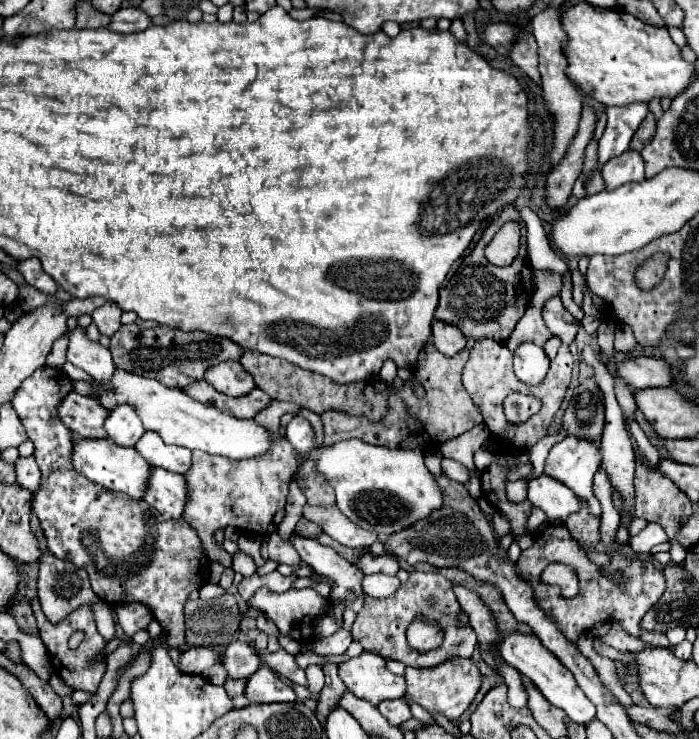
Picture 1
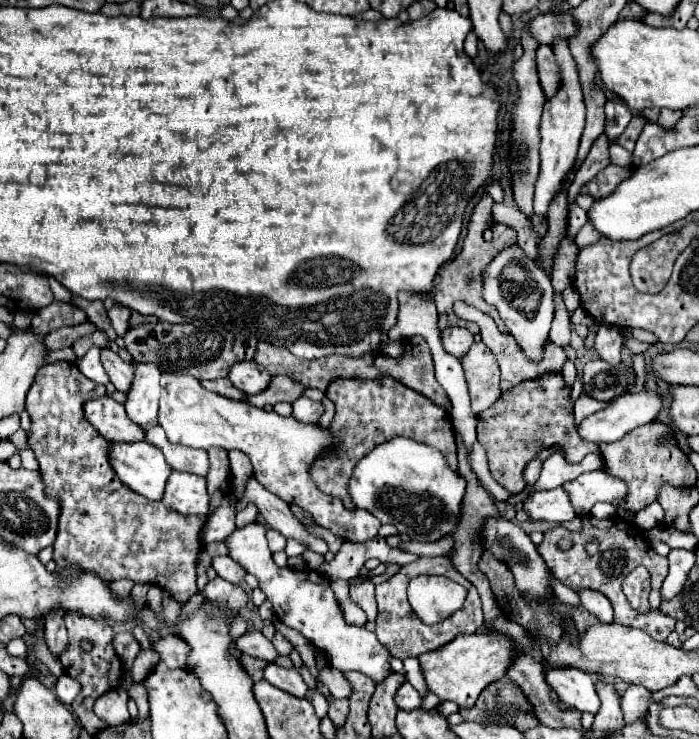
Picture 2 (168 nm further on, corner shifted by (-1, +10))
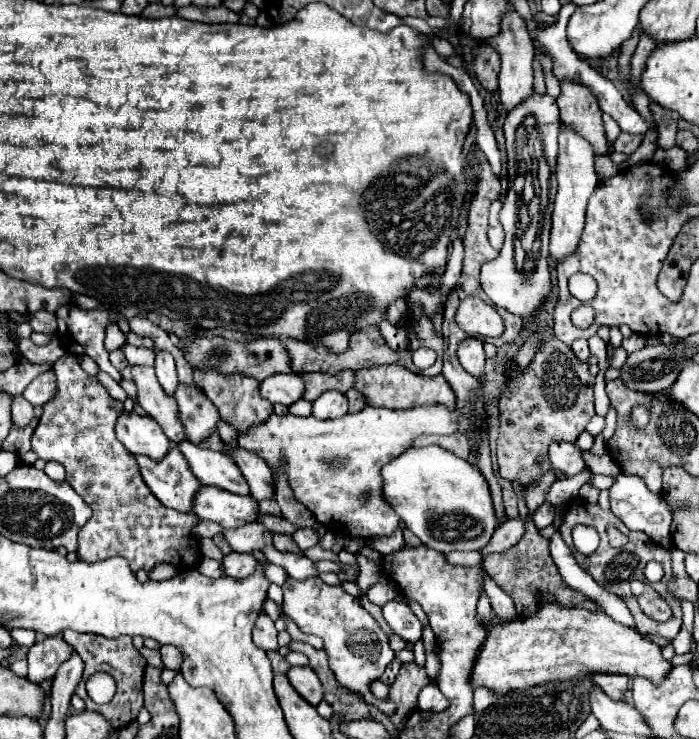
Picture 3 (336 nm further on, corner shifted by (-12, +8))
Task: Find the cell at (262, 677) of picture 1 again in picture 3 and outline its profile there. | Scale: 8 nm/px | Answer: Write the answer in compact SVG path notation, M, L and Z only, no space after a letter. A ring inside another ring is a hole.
M310 666L304 668L290 668L288 670L288 678L292 682L292 686L296 688L296 692L306 698L312 706L318 706L318 702L322 700L324 692L322 692L322 684L316 676L316 672Z

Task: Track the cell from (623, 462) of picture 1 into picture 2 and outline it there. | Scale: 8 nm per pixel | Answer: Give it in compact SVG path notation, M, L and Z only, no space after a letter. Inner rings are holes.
M581 396L581 398L575 402L573 409L575 412L575 427L577 428L577 426L579 426L579 424L589 416L589 414L595 413L601 410L601 408L605 408L605 406L609 406L609 402L599 402L599 400L593 400L593 398Z

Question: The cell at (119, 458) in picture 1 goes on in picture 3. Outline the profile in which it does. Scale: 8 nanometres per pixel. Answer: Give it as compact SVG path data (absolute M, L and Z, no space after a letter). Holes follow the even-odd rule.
M172 446L168 458L160 462L152 462L144 456L136 456L136 460L146 486L164 506L178 512L192 512L194 496L202 484L192 470L188 470L188 462L178 446Z

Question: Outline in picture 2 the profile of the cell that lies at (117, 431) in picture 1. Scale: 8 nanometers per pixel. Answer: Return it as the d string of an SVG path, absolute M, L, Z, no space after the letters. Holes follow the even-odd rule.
M135 364L135 376L127 390L125 412L141 428L157 420L161 372L153 364Z

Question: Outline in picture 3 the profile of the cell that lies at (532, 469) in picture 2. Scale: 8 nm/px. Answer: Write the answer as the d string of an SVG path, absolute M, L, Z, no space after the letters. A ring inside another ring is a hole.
M554 442L550 446L550 462L556 470L562 470L566 476L574 476L586 468L580 448L572 442Z

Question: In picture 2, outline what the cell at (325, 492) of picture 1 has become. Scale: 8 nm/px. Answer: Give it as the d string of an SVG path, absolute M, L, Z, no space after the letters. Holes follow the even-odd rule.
M381 376L369 382L337 378L329 384L325 394L335 404L335 418L329 426L333 430L331 434L335 436L335 444L321 458L317 458L317 462L309 470L309 476L321 492L341 496L341 500L347 502L349 510L353 510L353 504L347 494L347 482L353 464L361 454L365 456L365 452L369 452L373 446L393 436L405 436L437 448L447 460L449 468L457 470L457 446L451 418L447 412L441 412L441 408L437 408L431 400L425 400L425 396L417 396L417 392L405 388L403 384L397 384L397 380L389 376Z

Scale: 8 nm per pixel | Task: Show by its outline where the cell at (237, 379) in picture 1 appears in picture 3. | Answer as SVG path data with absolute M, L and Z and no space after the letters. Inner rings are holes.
M274 374L260 382L260 394L272 404L292 406L304 396L304 380L298 374Z

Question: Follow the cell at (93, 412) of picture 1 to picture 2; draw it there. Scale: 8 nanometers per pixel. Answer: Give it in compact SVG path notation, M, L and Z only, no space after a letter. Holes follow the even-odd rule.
M111 396L87 400L83 404L83 412L85 412L85 420L105 440L117 440L117 442L143 440L145 430L131 424L131 420L125 416L123 404L115 402Z

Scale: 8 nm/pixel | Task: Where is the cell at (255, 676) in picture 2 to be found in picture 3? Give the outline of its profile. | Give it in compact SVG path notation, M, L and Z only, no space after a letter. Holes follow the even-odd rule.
M268 650L268 658L270 658L270 662L272 662L274 674L280 674L280 672L288 672L288 670L290 670L290 664L286 662L286 658L280 656L276 650Z

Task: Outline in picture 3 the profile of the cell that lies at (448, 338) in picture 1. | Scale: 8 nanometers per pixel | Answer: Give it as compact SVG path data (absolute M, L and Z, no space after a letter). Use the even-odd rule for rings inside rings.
M466 338L458 346L458 358L460 364L468 374L474 378L480 378L484 374L484 364L486 364L486 354L482 348L482 340L478 338Z

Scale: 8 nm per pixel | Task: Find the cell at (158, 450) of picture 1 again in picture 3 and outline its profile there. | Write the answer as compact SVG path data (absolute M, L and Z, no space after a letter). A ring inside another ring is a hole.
M182 442L180 450L188 458L190 470L204 486L220 486L222 490L242 496L250 494L250 488L240 474L240 468L226 454L210 448L200 448L192 442Z

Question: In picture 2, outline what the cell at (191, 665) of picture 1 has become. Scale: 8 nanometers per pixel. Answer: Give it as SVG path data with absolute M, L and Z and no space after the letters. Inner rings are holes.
M175 634L161 636L153 644L153 648L161 654L161 660L165 660L165 664L169 664L169 668L185 668L187 656L191 654L189 644Z

